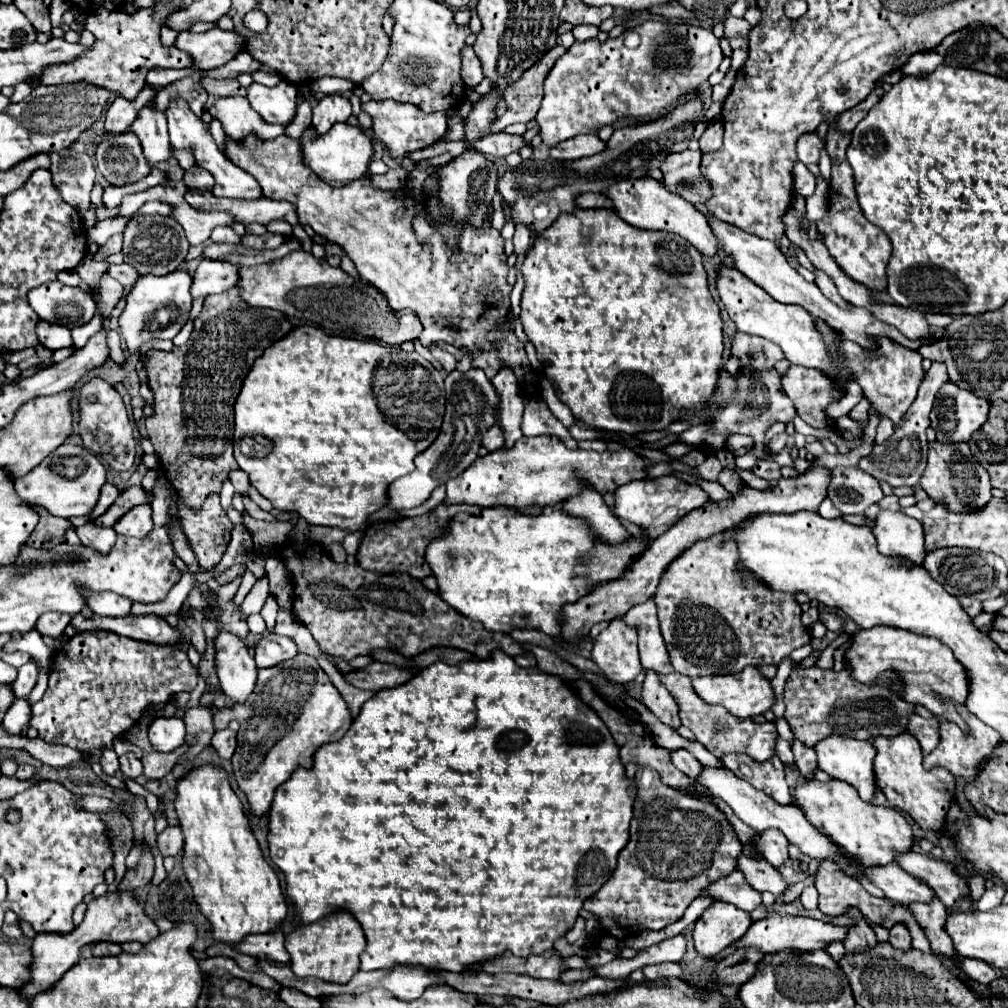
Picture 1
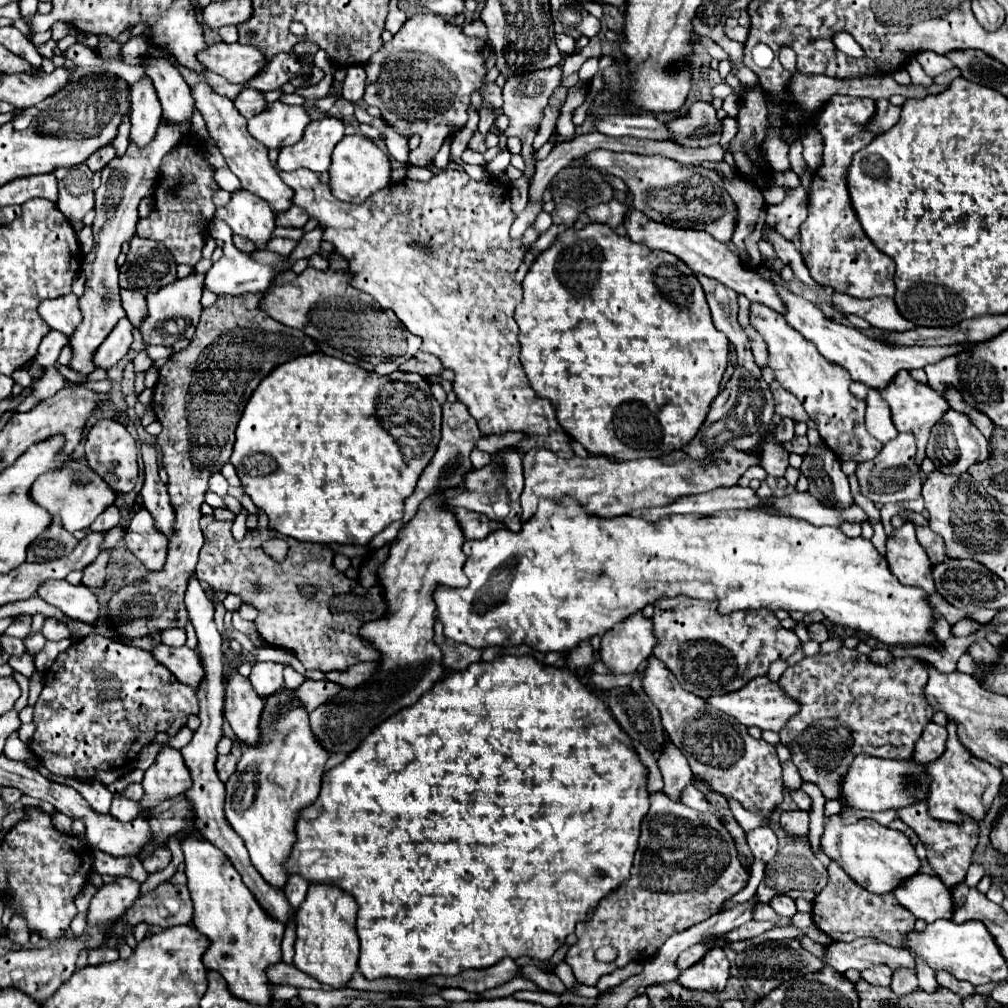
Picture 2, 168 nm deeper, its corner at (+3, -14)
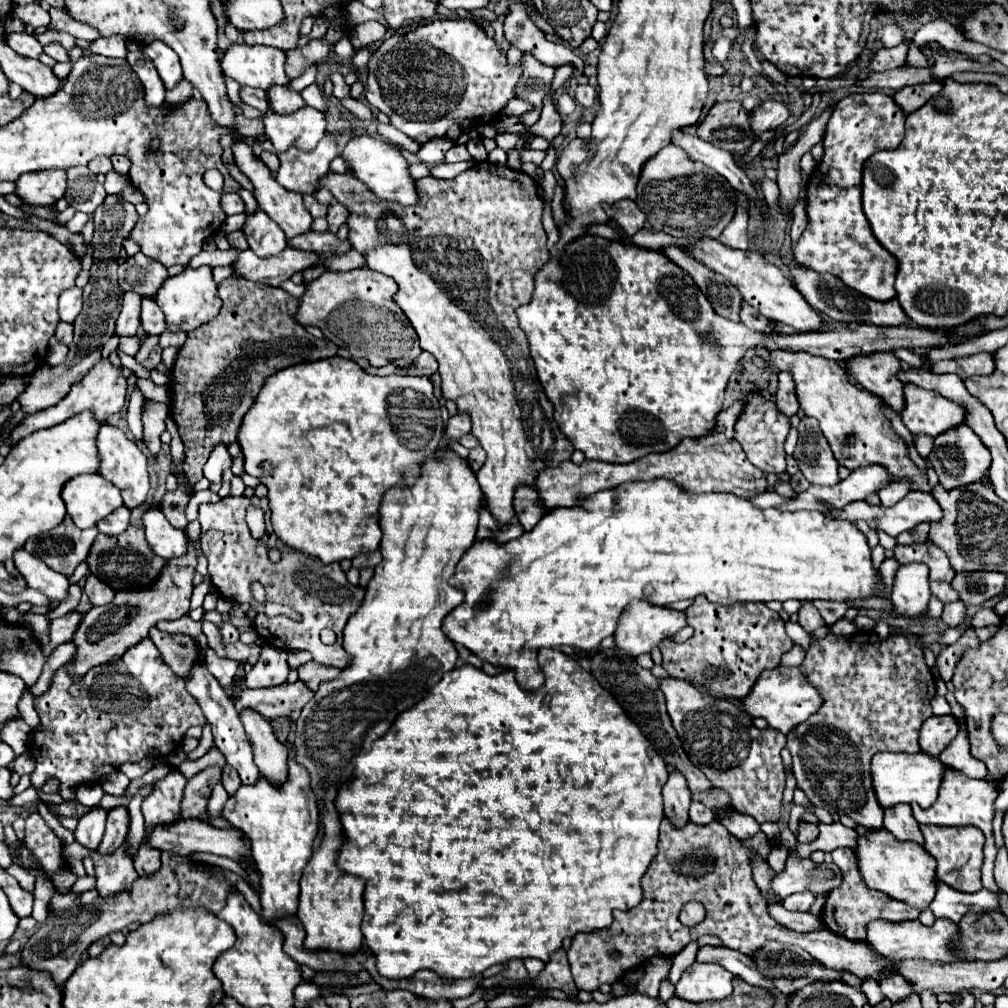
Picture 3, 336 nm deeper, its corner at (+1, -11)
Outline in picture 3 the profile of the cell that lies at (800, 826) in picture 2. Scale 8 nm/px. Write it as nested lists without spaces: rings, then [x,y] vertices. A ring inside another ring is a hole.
[[[805,820],[799,822],[799,828],[797,828],[797,840],[799,842],[813,842],[817,838],[817,834],[819,834],[819,830],[815,824],[805,822]]]

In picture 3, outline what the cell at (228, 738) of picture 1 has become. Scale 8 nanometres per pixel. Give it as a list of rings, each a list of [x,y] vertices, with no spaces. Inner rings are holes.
[[[225,766],[225,768],[223,768],[221,780],[223,780],[223,786],[225,786],[225,790],[227,790],[229,794],[235,794],[235,790],[241,786],[239,774],[237,774],[235,768],[231,768],[231,766]]]

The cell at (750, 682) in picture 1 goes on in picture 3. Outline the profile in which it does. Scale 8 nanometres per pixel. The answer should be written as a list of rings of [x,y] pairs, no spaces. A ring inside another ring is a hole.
[[[785,666],[765,670],[759,676],[759,680],[755,682],[755,686],[751,688],[751,692],[741,702],[751,718],[763,718],[763,720],[767,720],[767,724],[771,728],[775,728],[783,734],[787,734],[791,728],[801,724],[803,720],[807,720],[823,704],[819,692],[811,684],[807,684],[801,670],[799,668],[785,668]]]

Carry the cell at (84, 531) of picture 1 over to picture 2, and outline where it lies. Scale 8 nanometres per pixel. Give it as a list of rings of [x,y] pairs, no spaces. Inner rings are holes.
[[[109,549],[107,551],[101,551],[99,557],[89,565],[85,567],[83,571],[83,585],[89,587],[89,589],[99,589],[105,585],[105,569],[107,569],[107,563],[109,563]]]

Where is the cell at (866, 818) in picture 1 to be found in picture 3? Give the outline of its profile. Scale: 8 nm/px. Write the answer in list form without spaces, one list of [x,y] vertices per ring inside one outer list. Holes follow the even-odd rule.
[[[867,830],[867,834],[857,838],[853,848],[859,864],[859,872],[863,882],[873,888],[881,890],[887,896],[907,902],[913,908],[925,910],[935,896],[935,858],[927,854],[927,850],[915,842],[897,840],[887,830]]]

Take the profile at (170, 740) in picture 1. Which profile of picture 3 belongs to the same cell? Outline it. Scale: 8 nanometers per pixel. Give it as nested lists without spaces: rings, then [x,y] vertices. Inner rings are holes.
[[[169,768],[167,776],[153,784],[153,790],[145,796],[141,806],[147,828],[155,824],[171,824],[177,820],[185,784],[187,778],[177,768]]]

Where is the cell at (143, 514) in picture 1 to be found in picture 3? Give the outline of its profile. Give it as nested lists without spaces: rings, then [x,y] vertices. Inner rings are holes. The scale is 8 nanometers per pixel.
[[[149,508],[141,518],[147,544],[155,556],[171,560],[187,552],[187,538],[183,532],[175,530],[159,508]]]

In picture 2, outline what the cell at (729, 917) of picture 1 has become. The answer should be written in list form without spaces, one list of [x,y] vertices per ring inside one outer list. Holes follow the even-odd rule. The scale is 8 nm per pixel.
[[[715,945],[701,963],[681,971],[677,983],[691,991],[719,993],[725,989],[727,979],[729,979],[729,961],[725,957],[723,947]]]

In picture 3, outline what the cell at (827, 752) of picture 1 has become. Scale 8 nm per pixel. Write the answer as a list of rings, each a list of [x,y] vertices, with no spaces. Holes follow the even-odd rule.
[[[923,752],[917,754],[875,754],[871,760],[871,776],[873,776],[873,788],[875,796],[879,800],[881,808],[891,808],[899,802],[917,802],[923,808],[929,808],[937,800],[937,790],[943,778],[945,766],[939,762],[939,758],[927,756]]]

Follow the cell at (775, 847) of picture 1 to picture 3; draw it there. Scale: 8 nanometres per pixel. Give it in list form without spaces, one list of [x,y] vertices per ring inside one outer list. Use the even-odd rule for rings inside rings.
[[[733,812],[731,816],[723,816],[721,824],[739,840],[749,840],[751,836],[761,832],[761,826],[757,820],[753,820],[751,816],[737,814],[737,812]]]

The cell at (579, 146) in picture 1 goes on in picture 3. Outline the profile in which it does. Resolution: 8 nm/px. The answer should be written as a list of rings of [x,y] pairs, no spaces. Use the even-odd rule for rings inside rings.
[[[669,144],[659,150],[653,160],[643,164],[635,202],[645,212],[649,230],[683,240],[701,240],[705,236],[719,238],[719,232],[723,232],[735,216],[735,200],[735,190],[723,176],[713,168],[691,160],[685,150]]]

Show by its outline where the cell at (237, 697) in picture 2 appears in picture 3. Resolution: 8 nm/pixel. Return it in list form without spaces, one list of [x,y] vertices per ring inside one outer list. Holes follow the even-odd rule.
[[[243,708],[239,716],[245,726],[247,738],[253,746],[253,756],[259,772],[267,780],[279,784],[287,778],[287,746],[279,744],[269,720],[265,716],[259,716],[259,712]]]

